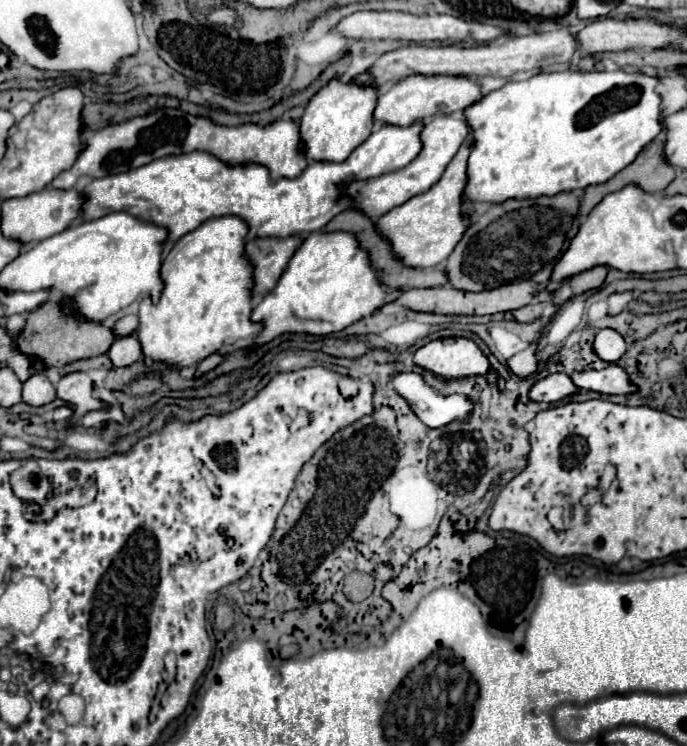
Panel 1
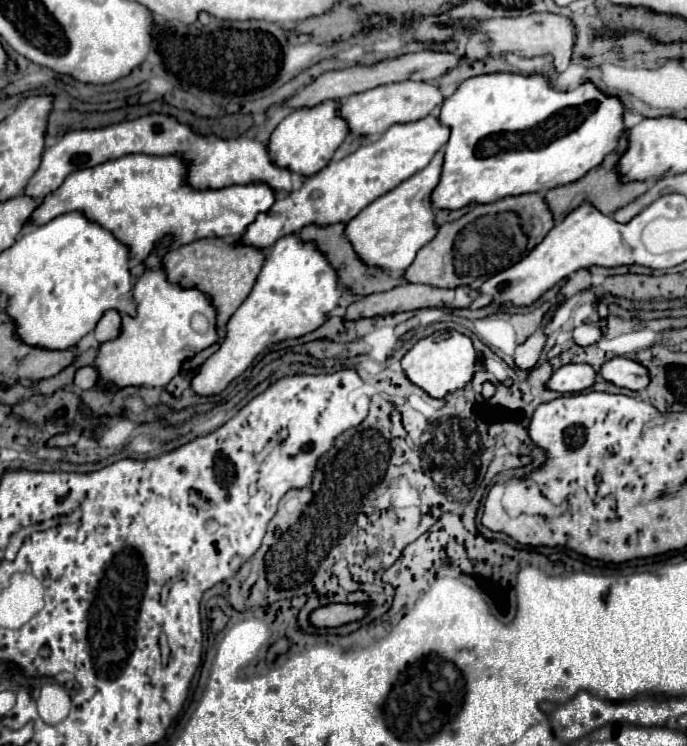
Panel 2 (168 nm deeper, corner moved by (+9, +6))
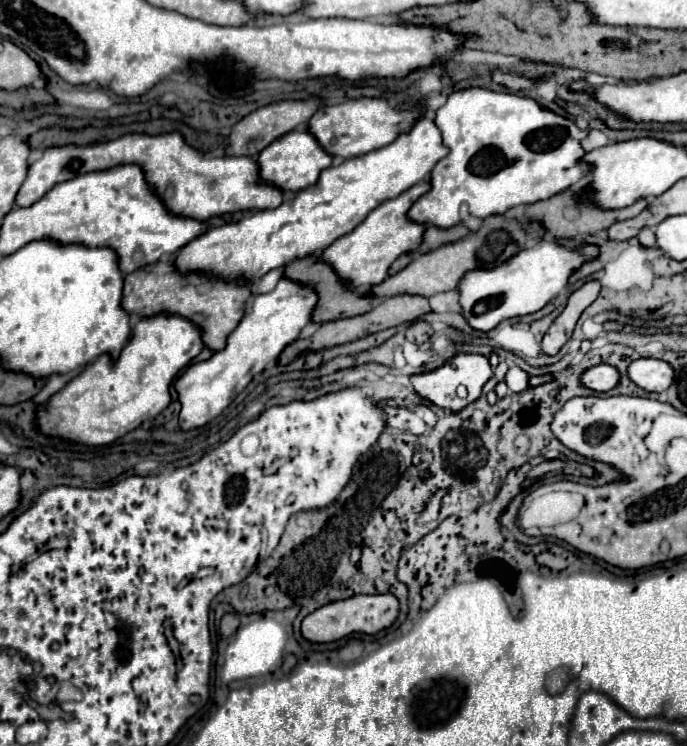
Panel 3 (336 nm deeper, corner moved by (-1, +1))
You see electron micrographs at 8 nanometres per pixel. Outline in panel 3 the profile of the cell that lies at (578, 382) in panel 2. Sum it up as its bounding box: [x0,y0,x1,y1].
[580,365,618,393]

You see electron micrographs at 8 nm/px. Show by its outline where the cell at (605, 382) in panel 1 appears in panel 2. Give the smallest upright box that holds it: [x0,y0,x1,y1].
[600,358,650,390]

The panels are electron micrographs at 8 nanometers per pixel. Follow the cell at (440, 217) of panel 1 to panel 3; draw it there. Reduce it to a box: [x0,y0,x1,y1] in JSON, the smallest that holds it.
[324,179,430,291]

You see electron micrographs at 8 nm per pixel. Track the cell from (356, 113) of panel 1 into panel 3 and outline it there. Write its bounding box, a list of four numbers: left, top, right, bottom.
[258,129,332,191]

